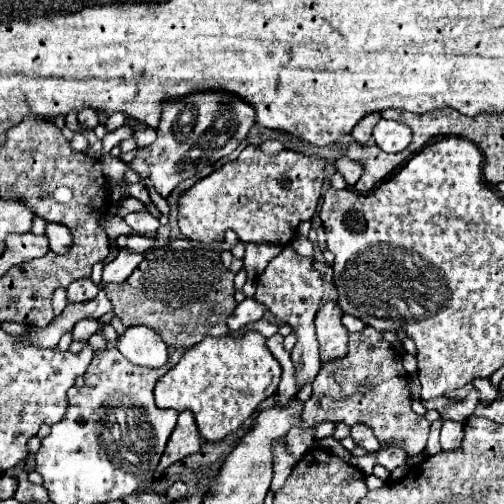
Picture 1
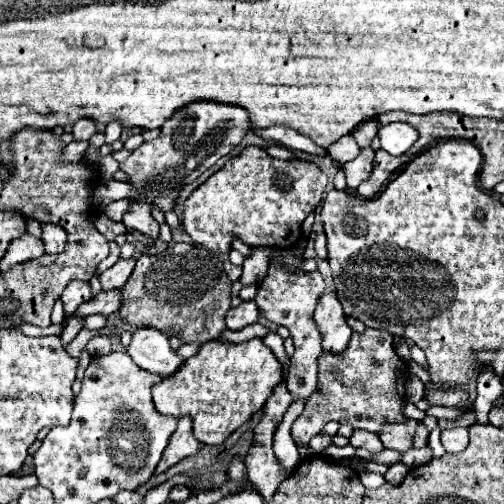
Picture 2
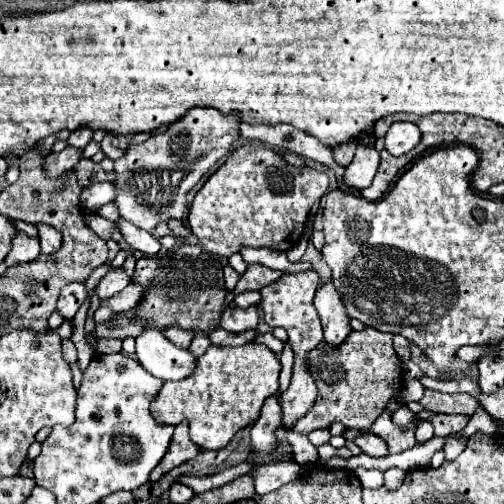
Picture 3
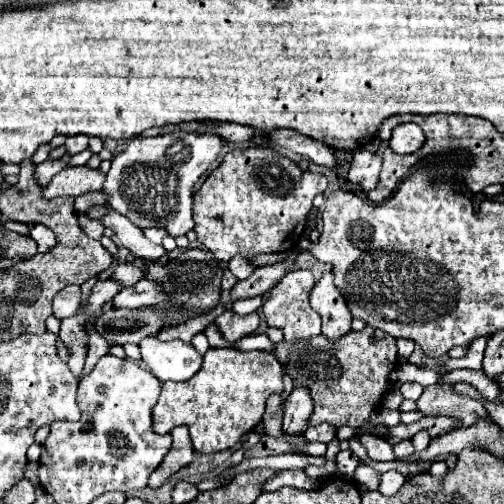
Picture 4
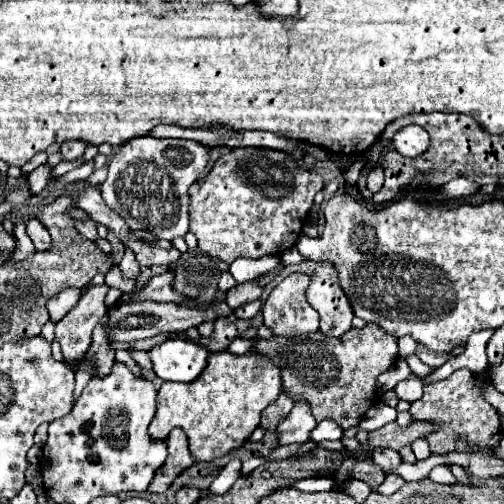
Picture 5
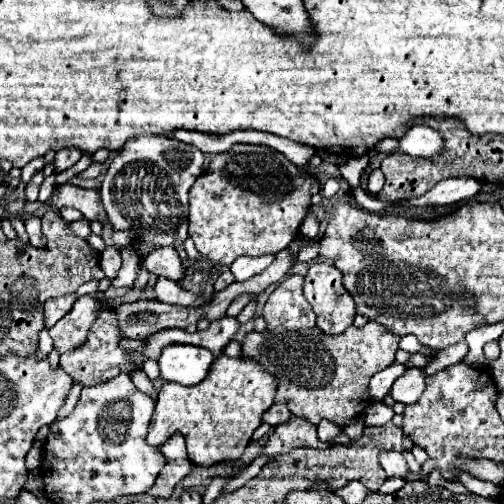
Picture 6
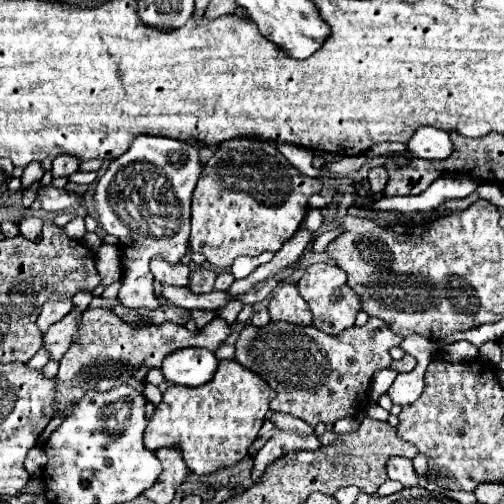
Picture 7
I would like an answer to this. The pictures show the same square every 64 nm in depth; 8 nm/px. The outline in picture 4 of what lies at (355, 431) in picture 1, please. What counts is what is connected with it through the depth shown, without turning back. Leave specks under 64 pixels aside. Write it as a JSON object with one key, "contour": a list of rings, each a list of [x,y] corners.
{"contour":[[[362,434],[360,442],[362,442],[362,446],[366,446],[368,456],[372,460],[378,460],[378,462],[392,462],[392,460],[396,460],[396,454],[394,454],[392,446],[386,440],[376,438],[374,434]]]}

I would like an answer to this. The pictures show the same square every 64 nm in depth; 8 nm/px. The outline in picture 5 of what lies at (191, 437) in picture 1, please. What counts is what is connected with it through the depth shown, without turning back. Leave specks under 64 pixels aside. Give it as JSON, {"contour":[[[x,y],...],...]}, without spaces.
{"contour":[[[174,428],[170,432],[166,446],[168,446],[168,460],[160,468],[160,472],[156,472],[152,484],[148,486],[148,492],[156,492],[156,494],[166,492],[174,482],[174,478],[194,464],[194,458],[190,456],[188,450],[188,438],[180,428]]]}

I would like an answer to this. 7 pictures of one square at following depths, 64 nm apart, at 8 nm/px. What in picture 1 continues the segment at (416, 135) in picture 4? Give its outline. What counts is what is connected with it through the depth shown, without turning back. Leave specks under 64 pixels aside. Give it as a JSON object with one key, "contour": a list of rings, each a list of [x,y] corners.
{"contour":[[[382,118],[374,128],[374,140],[384,152],[402,152],[412,142],[412,130],[402,122]]]}

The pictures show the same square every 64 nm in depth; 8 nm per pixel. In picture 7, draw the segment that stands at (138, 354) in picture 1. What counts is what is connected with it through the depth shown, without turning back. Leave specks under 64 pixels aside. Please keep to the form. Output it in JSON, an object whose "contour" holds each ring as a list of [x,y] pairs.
{"contour":[[[184,348],[166,356],[162,364],[164,378],[180,386],[202,386],[214,378],[218,360],[206,348]]]}

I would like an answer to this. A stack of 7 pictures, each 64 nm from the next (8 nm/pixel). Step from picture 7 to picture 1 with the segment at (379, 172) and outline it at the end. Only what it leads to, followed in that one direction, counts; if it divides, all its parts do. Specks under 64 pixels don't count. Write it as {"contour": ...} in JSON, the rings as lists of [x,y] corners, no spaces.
{"contour":[[[340,156],[336,162],[336,170],[340,174],[344,174],[344,180],[348,182],[348,186],[354,186],[356,180],[360,180],[360,176],[362,176],[364,164],[360,164],[358,160],[350,160],[346,156]]]}

